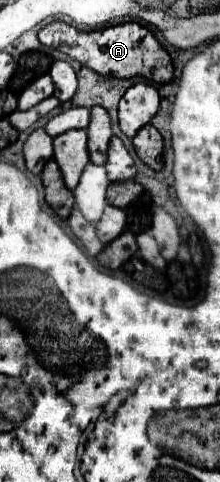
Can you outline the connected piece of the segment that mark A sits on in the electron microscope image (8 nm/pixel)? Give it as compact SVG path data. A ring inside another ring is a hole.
M54 21L46 25L40 33L40 43L66 53L68 57L80 61L84 67L96 71L98 75L106 77L146 77L156 81L158 85L170 83L174 77L174 65L170 61L170 55L160 47L160 43L154 39L152 33L146 33L146 27L140 23L122 23L106 29L96 31L78 31L72 25L66 25L62 21Z

